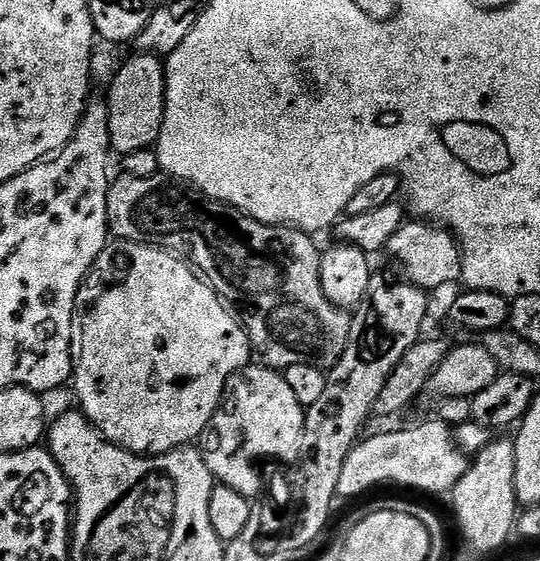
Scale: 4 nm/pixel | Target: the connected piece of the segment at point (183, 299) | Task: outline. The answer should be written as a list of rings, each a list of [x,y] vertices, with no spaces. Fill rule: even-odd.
[[[111,240],[103,249],[101,255],[94,261],[92,272],[84,282],[84,297],[90,300],[86,309],[86,318],[80,321],[80,348],[76,353],[76,364],[72,374],[72,386],[78,396],[80,411],[93,424],[95,429],[114,445],[127,449],[133,453],[143,455],[157,455],[167,453],[173,449],[181,449],[197,442],[208,423],[215,420],[224,400],[226,383],[234,374],[247,368],[252,361],[250,339],[239,318],[228,308],[205,280],[183,258],[173,252],[157,248],[153,245],[141,245],[135,241]]]

